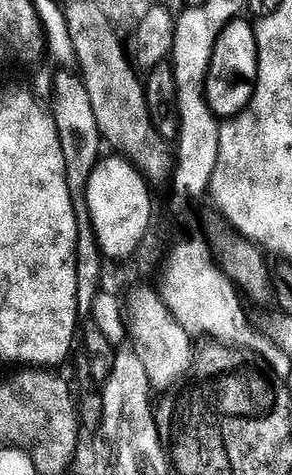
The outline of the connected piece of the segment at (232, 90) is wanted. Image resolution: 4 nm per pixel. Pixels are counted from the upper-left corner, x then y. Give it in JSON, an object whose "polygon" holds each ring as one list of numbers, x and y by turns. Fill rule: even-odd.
{"polygon":[[235,19,227,23,214,45,210,70,206,76,206,101,214,116,229,119,249,107,254,97,258,75,258,53,255,26,249,20]]}

